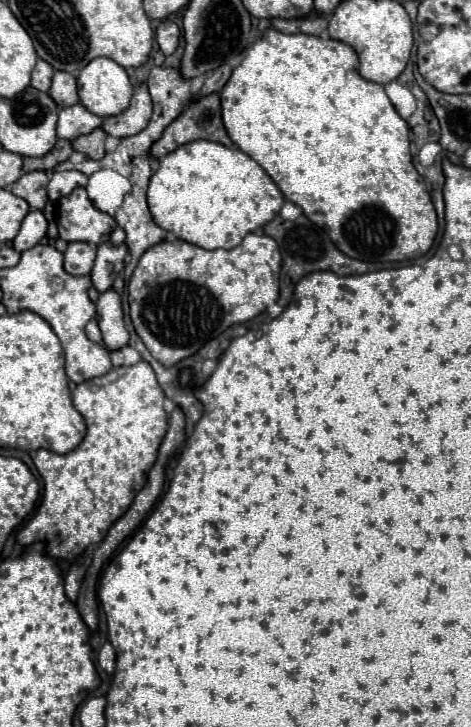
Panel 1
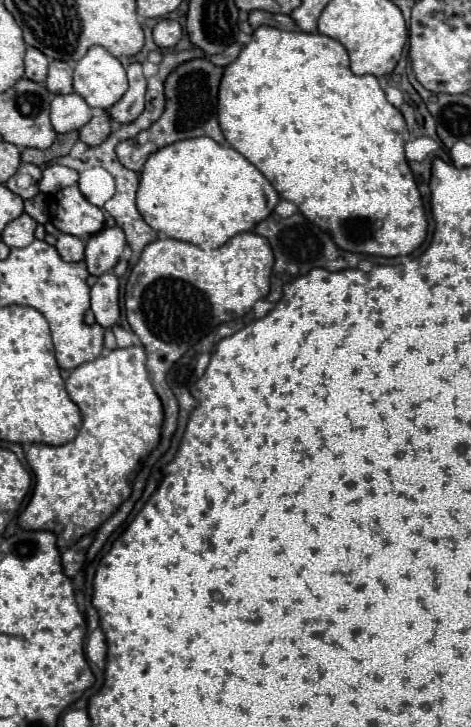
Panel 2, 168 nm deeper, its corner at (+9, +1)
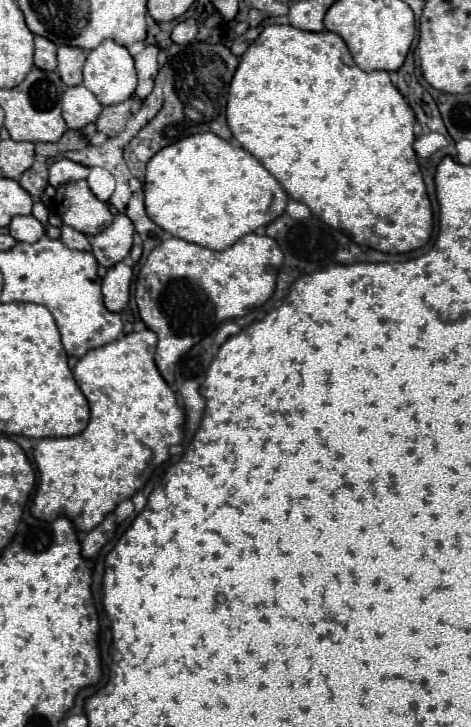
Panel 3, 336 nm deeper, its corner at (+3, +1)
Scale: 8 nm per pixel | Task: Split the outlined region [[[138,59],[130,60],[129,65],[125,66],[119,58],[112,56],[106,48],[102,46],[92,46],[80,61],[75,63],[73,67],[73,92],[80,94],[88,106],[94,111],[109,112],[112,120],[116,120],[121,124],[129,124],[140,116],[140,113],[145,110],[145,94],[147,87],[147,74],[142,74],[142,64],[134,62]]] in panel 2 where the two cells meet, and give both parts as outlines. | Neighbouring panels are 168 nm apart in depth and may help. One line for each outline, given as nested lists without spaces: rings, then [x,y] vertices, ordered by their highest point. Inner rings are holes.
[[[92,46],[73,67],[73,92],[80,94],[94,111],[108,111],[128,90],[129,83],[125,67],[121,60],[112,56],[106,48]]]
[[[138,59],[130,60],[129,65],[125,67],[128,77],[128,90],[124,96],[108,109],[112,120],[121,124],[129,124],[140,116],[145,110],[145,94],[147,87],[147,74],[142,74],[142,64],[134,62]]]

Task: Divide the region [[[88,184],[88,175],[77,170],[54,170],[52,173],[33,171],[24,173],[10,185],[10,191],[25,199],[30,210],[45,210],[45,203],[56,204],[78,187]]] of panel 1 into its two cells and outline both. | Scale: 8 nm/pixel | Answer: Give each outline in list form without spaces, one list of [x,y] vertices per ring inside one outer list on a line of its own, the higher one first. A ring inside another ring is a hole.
[[[54,170],[49,173],[49,178],[46,191],[51,204],[56,204],[61,197],[66,197],[78,187],[85,188],[88,184],[88,175],[77,170]]]
[[[33,171],[31,173],[24,173],[10,185],[10,191],[17,197],[25,199],[30,207],[30,210],[45,210],[49,205],[47,196],[47,185],[49,178],[48,172]]]

